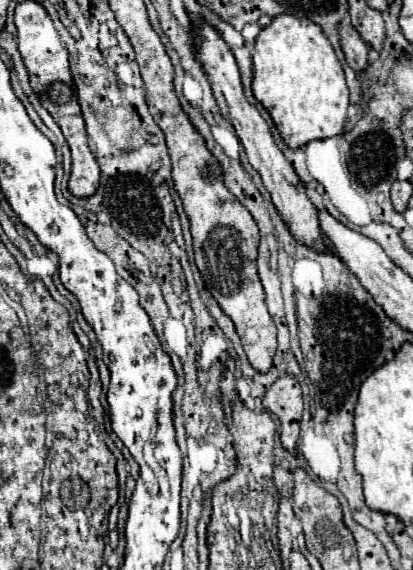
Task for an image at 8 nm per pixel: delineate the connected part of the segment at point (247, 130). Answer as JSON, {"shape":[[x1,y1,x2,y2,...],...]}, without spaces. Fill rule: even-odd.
{"shape":[[204,21,198,23,196,35,200,39,200,47,196,49,196,59,202,63,208,79,210,79,210,85,212,85,214,97,216,97,216,101,220,105,220,111,234,125,244,149,246,149,250,165,260,173,260,177,264,181,264,187,272,195,272,201,274,201,280,217,284,219,286,227,290,227,290,231,294,231,294,239,298,239,298,243,314,249,316,253,332,253,330,241,328,241,328,237,322,233,322,229,318,225,318,209,316,209,316,205,310,201,310,197,308,197,304,185,300,183,292,163,286,161,282,151,276,147,276,143,272,139,272,133,270,133,266,121,262,119,262,115,246,101,246,97,242,93,240,73,238,73,236,61,234,61,234,57,232,57,232,53,228,49,228,45]]}

